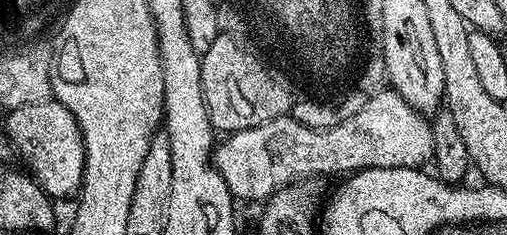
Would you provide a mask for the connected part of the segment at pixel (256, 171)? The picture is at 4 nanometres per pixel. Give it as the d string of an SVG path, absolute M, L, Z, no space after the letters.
M386 87L379 94L366 96L363 107L335 127L312 129L288 115L271 119L253 129L229 133L224 139L226 141L222 145L220 142L216 146L213 163L238 202L264 202L285 185L317 175L313 173L352 175L363 169L416 169L424 166L424 161L428 162L433 155L430 122L412 109L391 87Z

